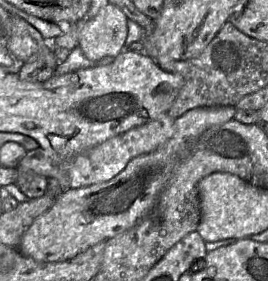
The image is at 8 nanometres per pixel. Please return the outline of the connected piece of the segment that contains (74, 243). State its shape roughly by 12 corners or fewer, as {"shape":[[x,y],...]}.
{"shape":[[197,107],[109,181],[71,188],[18,245],[62,262],[134,227],[189,143],[232,120]]}

